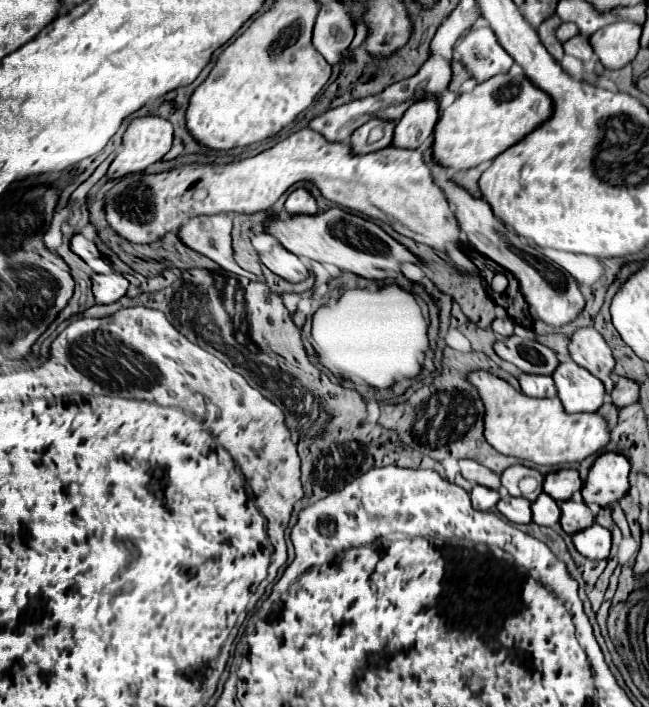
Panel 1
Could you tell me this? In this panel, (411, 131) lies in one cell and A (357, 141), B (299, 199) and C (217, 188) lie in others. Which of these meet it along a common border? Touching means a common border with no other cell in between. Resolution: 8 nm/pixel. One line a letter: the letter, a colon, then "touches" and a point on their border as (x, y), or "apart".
A: touches (392, 134)
B: apart
C: touches (396, 146)

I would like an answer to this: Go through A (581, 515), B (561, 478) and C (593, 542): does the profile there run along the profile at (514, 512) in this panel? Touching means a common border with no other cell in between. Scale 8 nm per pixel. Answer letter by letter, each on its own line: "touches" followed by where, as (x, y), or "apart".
A: apart
B: apart
C: apart

